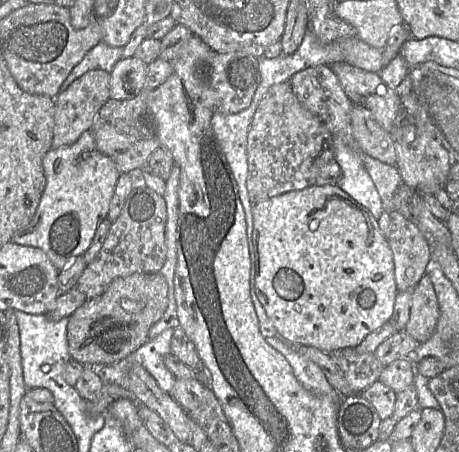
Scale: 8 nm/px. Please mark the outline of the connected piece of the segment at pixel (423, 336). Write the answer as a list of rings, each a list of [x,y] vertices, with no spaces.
[[[424,274],[412,289],[410,316],[404,332],[419,344],[426,342],[435,331],[439,319],[437,296],[428,274]]]

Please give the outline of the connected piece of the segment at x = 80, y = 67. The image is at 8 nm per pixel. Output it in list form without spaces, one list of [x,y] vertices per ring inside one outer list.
[[[103,40],[93,47],[70,72],[63,82],[60,92],[65,91],[77,78],[93,69],[101,69],[111,73],[115,64],[122,59],[124,47],[112,47]]]

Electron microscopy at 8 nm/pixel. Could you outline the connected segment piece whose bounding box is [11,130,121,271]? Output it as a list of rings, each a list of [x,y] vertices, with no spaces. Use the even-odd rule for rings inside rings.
[[[91,130],[85,131],[73,144],[51,148],[43,158],[43,168],[46,185],[37,210],[30,223],[17,231],[11,241],[41,249],[60,271],[89,248],[99,223],[107,217],[111,198],[121,173],[114,161],[97,149]]]

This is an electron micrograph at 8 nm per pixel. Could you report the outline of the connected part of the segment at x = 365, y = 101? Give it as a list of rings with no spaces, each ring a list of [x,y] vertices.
[[[402,56],[395,57],[379,73],[368,72],[346,62],[335,62],[330,67],[351,103],[368,109],[380,126],[391,134],[393,141],[397,138],[411,142],[415,138],[414,118],[404,110],[396,92],[409,73],[409,67]]]

